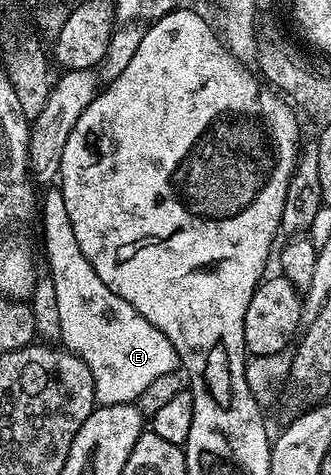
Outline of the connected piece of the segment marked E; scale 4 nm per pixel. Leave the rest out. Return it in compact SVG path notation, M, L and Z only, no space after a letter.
M55 189L47 196L42 196L41 209L43 205L43 247L47 250L46 266L49 268L52 279L53 288L57 293L57 308L60 318L59 339L62 346L66 350L73 352L77 357L81 357L81 361L85 361L85 365L89 365L89 373L93 373L93 385L95 386L95 401L99 405L117 405L118 403L135 403L141 393L145 393L145 389L149 389L149 381L157 381L157 377L162 377L164 373L176 370L180 366L179 355L173 349L173 345L169 341L169 337L165 337L165 333L161 333L161 329L157 329L153 325L149 325L149 321L145 321L145 317L141 317L133 309L133 305L129 305L129 301L125 301L121 297L117 297L117 293L113 293L101 281L101 277L97 277L97 273L93 269L93 265L89 265L89 261L85 257L85 253L81 253L81 245L77 245L77 237L73 234L73 221L69 221L69 213L65 209L65 197L62 190Z

